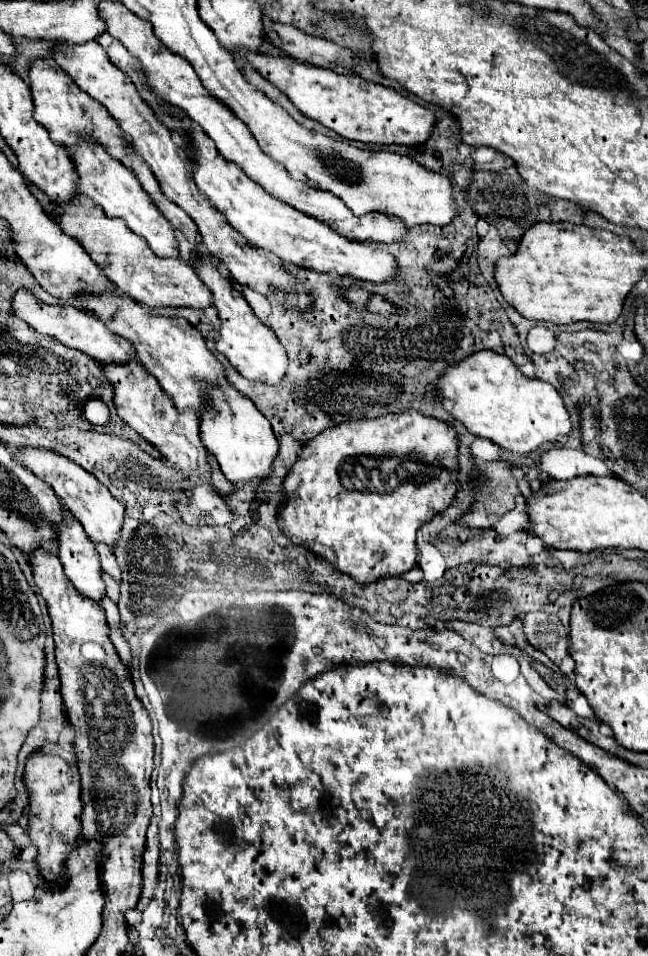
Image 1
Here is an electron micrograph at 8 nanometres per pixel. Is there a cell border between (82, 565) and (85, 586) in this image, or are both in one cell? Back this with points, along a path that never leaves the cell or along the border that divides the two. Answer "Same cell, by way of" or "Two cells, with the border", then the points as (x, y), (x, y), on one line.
Same cell, by way of (79, 576)

